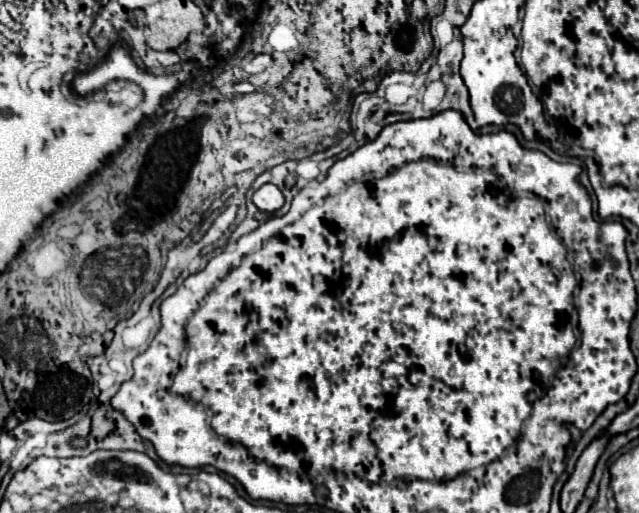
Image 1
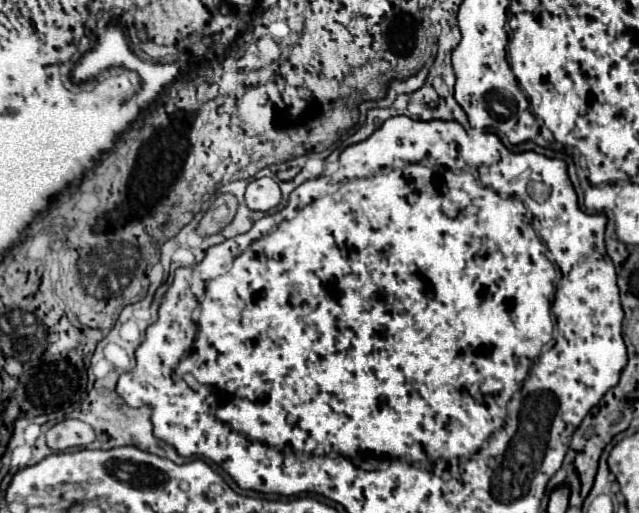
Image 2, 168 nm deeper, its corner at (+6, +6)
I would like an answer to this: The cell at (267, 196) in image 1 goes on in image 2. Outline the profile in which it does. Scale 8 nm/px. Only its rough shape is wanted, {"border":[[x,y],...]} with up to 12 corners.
{"border":[[272,178],[252,180],[246,188],[246,204],[268,212],[282,200]]}

